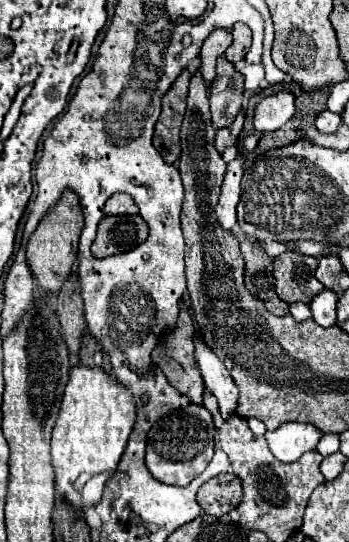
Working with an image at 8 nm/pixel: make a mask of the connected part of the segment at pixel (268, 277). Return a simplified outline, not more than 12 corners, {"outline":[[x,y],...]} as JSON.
{"outline":[[241,242],[245,286],[261,298],[269,312],[285,316],[289,306],[279,300],[273,258],[261,248]]}

